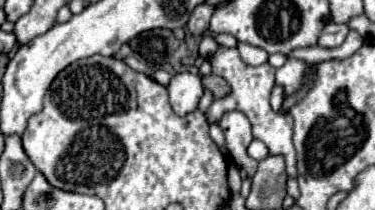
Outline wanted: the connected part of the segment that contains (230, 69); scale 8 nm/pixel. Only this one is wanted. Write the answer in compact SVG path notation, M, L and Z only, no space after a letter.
M219 47L217 53L209 61L213 65L213 75L223 77L231 91L225 97L215 99L215 103L205 113L207 121L217 123L225 111L243 111L253 127L253 137L267 145L269 155L281 155L287 163L287 173L297 177L295 147L293 147L293 119L289 119L289 115L273 113L269 105L269 95L275 85L275 69L269 63L259 65L259 67L249 67L239 59L239 51L229 49L229 47Z

